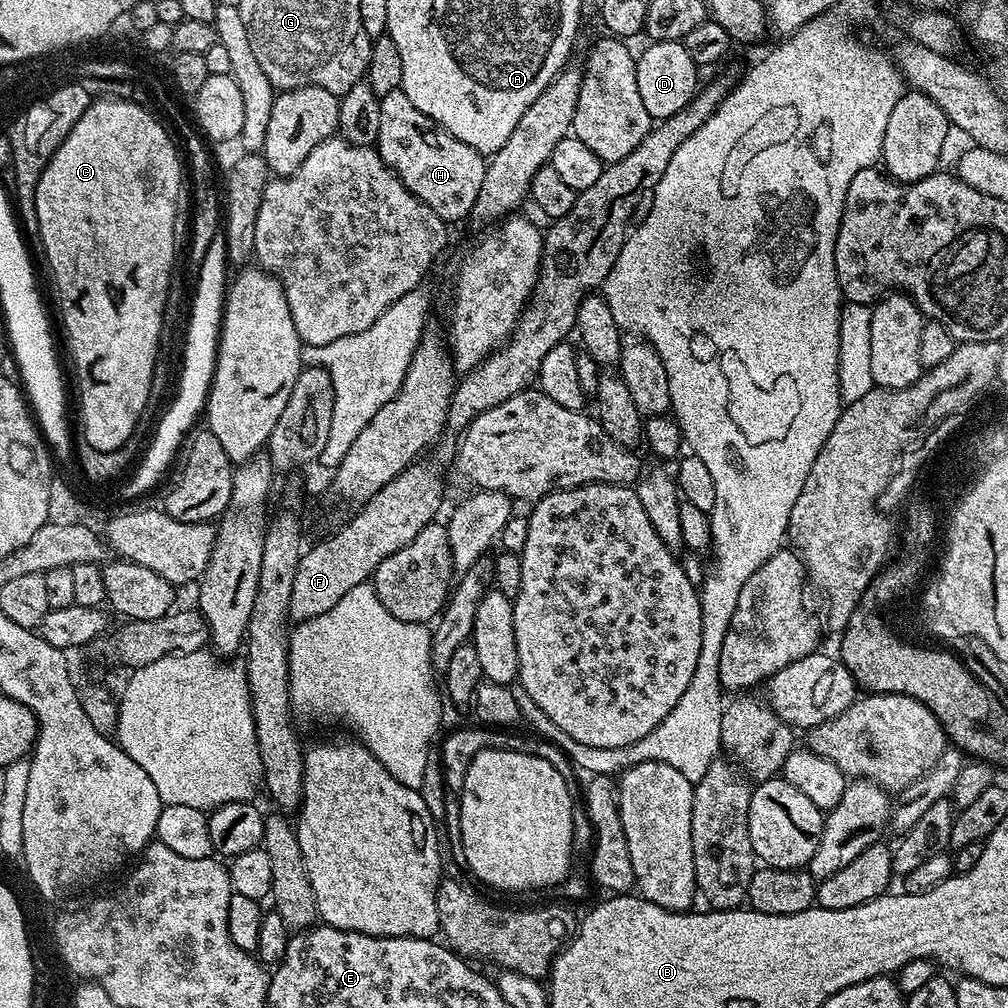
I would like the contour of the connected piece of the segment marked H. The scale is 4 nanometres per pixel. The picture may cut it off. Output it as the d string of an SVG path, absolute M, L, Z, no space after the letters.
M403 90L391 92L379 99L381 121L374 147L382 162L386 162L388 169L404 183L406 190L426 202L426 206L430 206L438 218L453 222L467 217L482 186L485 157L426 118L426 114L422 114L422 110L418 110L418 106L406 98Z

